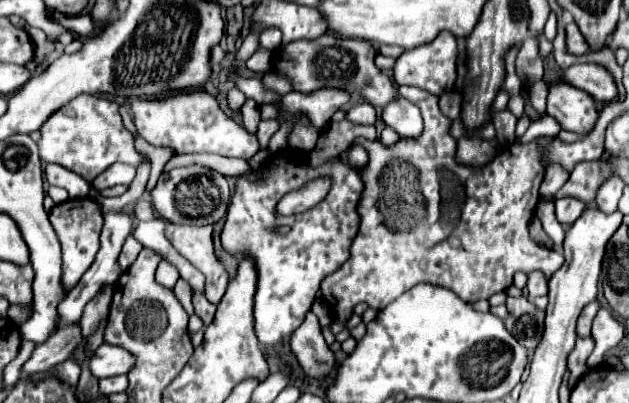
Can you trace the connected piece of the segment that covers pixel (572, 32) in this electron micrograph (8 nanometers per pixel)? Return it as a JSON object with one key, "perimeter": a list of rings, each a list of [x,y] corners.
{"perimeter":[[[570,22],[568,26],[566,26],[566,44],[568,44],[568,50],[570,52],[580,52],[580,54],[584,54],[586,50],[590,50],[590,46],[588,46],[588,40],[582,36],[582,32],[578,30],[578,24],[576,22]]]}

